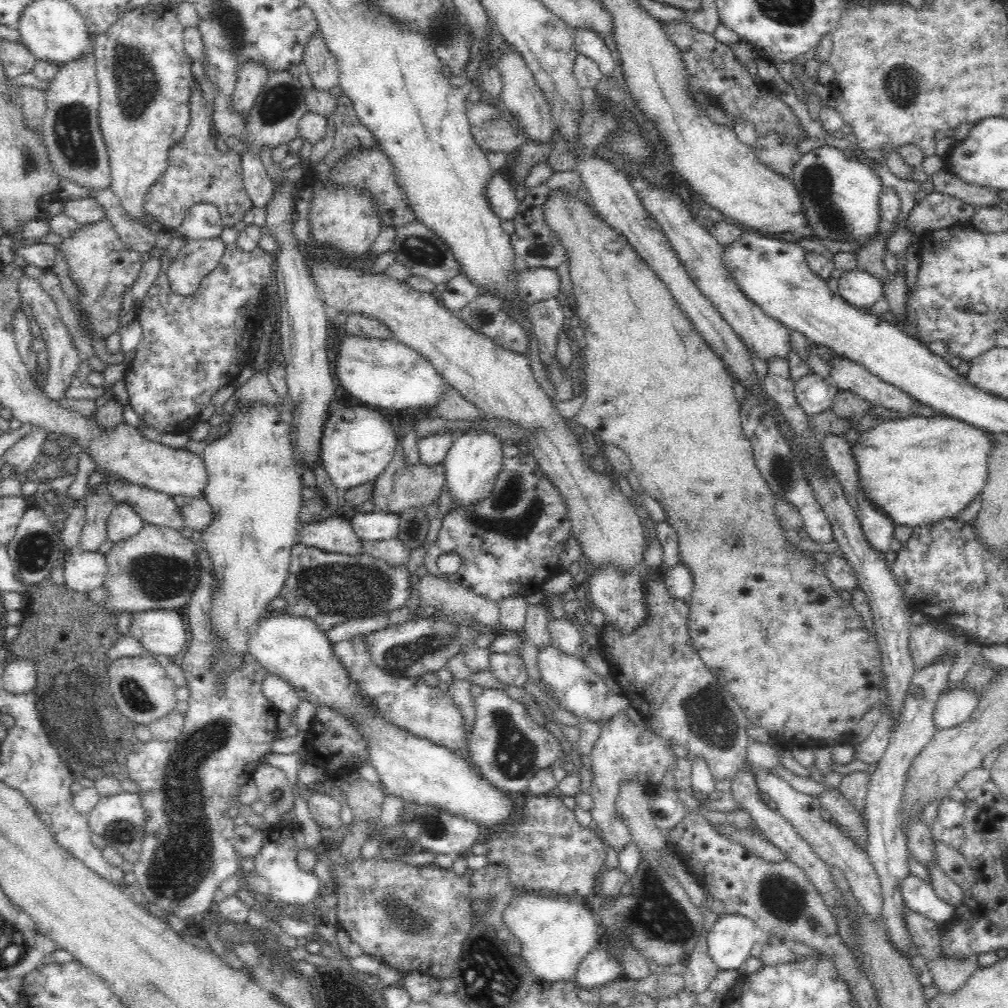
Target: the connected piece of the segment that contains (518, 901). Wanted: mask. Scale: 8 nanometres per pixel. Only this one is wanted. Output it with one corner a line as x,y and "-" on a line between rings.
526,891
524,895
514,897
514,900
504,909
504,923
512,935
521,942
519,955
527,967
542,981
572,981
582,959
602,943
601,929
594,910
582,900
570,900
567,896
559,894
540,896
534,891

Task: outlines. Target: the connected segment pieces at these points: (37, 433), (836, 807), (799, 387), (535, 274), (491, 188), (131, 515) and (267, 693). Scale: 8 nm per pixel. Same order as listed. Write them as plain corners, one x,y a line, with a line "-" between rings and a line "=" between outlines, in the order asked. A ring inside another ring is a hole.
36,426
29,432
27,436
24,436
21,440
18,440
11,448
8,448
4,452
5,461
14,466
15,475
12,477
23,479
25,471
34,464
36,458
40,455
42,446
48,442
47,437
50,432
45,428
=
829,790
815,796
821,804
821,809
830,812
831,821
838,824
842,832
844,831
856,843
862,843
866,849
868,832
862,826
862,820
838,790
=
810,372
796,381
795,395
807,414
812,415
830,409
838,390
830,379
=
536,267
524,269
517,278
517,291
526,305
538,303
560,294
560,277
555,268
=
494,172
485,188
492,210
501,218
501,220
513,220
518,212
519,201
516,199
516,193
512,184
=
126,503
116,504
107,523
107,540
119,543
131,539
145,525
142,517
=
266,673
260,684
262,695
270,701
276,709
283,710
291,718
291,713
300,704
301,698
296,694
296,688
279,676

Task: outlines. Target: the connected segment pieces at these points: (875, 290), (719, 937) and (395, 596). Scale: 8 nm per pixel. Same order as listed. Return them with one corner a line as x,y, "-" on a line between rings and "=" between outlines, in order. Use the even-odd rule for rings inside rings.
856,269
845,272
838,279
840,297
848,304
860,310
873,308
874,304
883,297
882,283
876,276
=
724,913
705,934
709,955
721,970
737,970
751,956
756,926
740,914
=
298,542
290,548
288,576
279,596
286,602
282,612
308,617
320,631
326,631
332,626
330,614
342,614
348,621
404,606
410,598
410,573
406,567
388,565
367,553
351,558

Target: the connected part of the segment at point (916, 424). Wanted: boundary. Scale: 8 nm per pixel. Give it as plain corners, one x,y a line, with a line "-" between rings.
947,415
889,419
870,425
860,434
860,442
852,446
862,490
896,525
916,528
955,518
981,492
987,483
988,455
994,448
994,434

